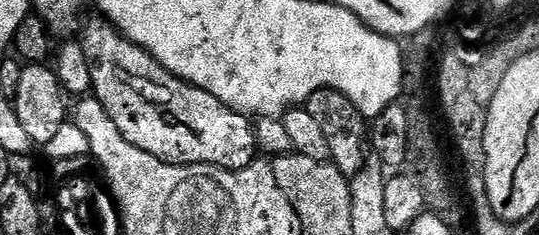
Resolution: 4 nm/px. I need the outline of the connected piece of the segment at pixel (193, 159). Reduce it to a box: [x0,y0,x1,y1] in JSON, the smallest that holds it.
[82,19,257,169]

